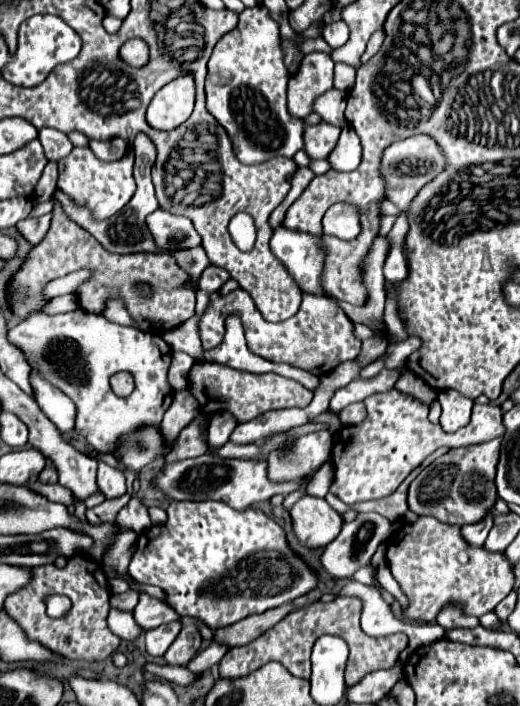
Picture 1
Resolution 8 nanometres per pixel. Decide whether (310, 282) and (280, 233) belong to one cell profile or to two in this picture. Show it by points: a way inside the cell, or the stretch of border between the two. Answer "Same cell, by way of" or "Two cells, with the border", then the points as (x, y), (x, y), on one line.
Same cell, by way of (304, 268), (298, 253)

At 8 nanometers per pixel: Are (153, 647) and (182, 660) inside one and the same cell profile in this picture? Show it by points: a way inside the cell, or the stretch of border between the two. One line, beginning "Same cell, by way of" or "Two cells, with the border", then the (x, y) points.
Two cells, with the border (164, 657), (170, 644), (178, 637), (183, 622)

